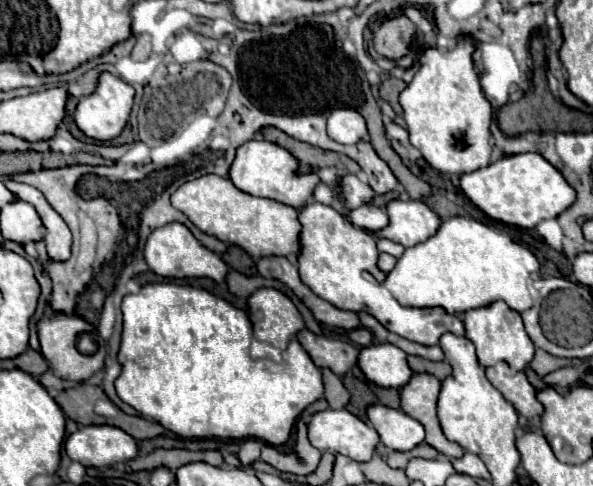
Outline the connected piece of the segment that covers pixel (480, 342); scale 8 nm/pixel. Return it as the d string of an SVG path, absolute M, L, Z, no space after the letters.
M502 300L464 312L462 322L466 326L466 338L472 340L472 344L476 346L476 356L482 366L494 366L496 362L506 362L512 370L520 372L532 362L534 344L524 330L522 318L516 310L510 310Z

